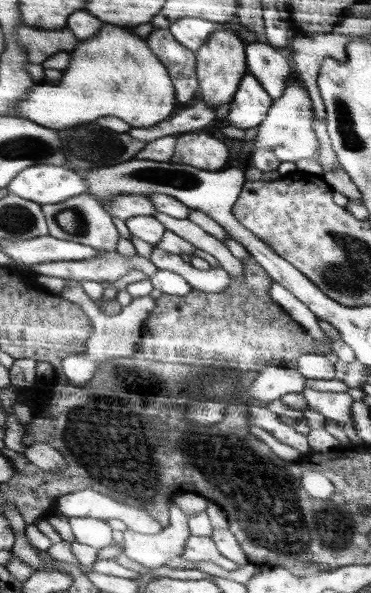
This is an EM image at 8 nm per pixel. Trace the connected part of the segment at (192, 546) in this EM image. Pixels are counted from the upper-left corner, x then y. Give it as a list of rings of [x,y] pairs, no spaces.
[[[189,536],[185,542],[182,556],[189,561],[212,561],[226,571],[238,570],[238,565],[223,557],[216,548],[215,542],[209,537]]]

